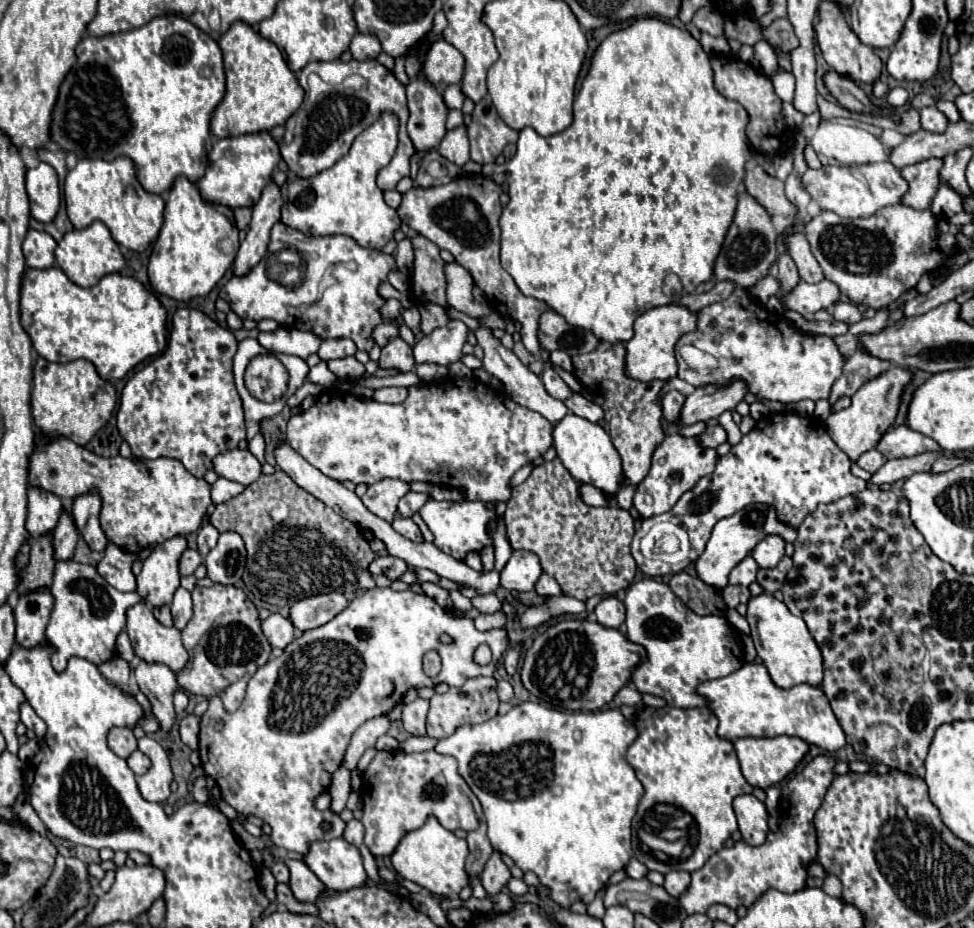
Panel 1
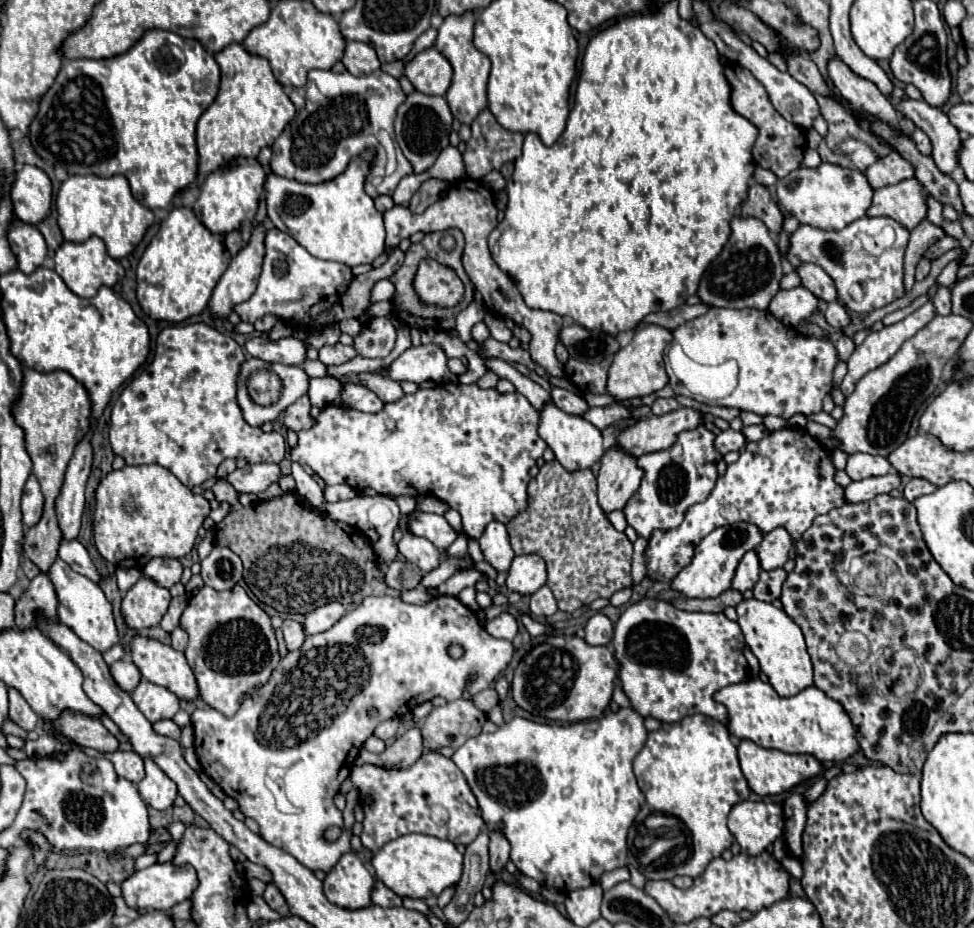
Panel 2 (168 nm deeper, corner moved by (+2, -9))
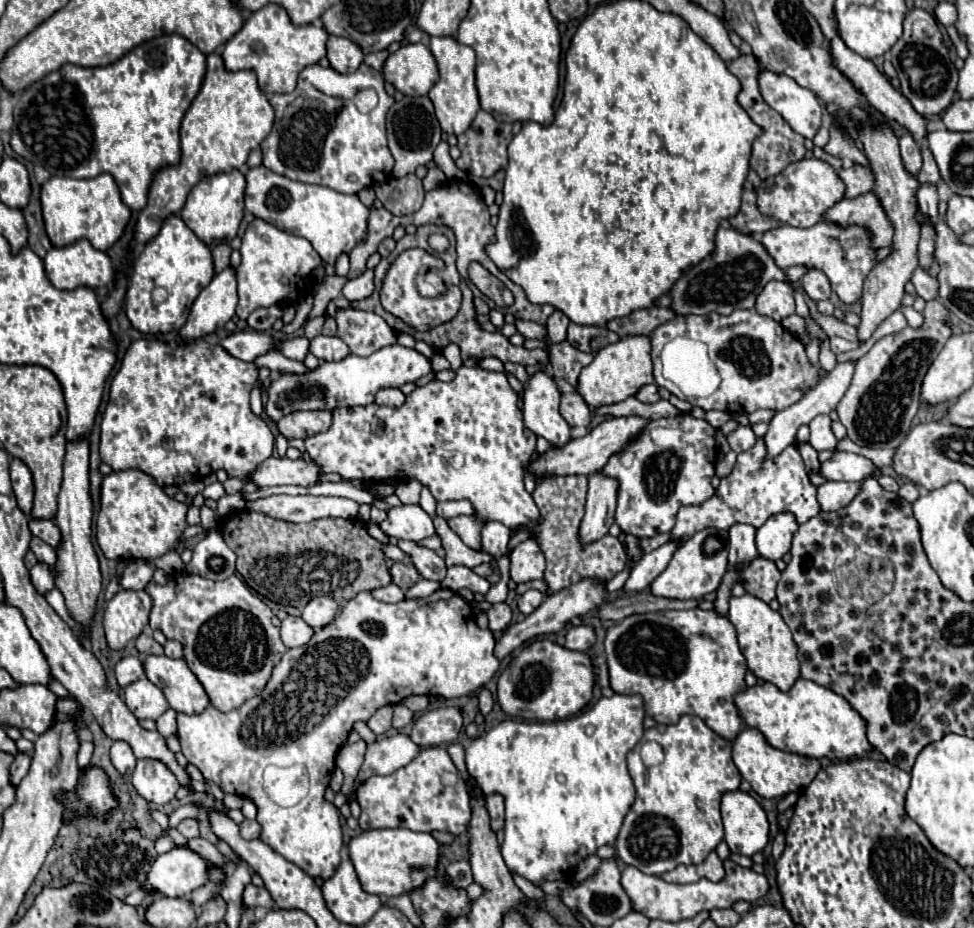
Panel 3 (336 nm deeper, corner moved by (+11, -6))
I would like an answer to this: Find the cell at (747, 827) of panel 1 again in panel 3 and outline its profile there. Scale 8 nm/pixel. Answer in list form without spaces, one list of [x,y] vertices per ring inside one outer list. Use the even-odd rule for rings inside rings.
[[[730,791],[722,797],[724,841],[730,851],[752,857],[770,839],[770,825],[762,805],[748,793]]]

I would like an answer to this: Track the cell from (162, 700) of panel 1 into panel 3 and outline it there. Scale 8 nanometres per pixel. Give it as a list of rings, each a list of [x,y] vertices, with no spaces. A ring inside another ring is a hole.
[[[146,677],[126,687],[124,701],[138,719],[158,719],[168,709],[168,701],[164,693]]]

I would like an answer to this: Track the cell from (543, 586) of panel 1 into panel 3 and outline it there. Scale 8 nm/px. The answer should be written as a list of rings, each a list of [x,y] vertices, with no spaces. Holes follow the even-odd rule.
[[[528,589],[528,591],[518,599],[518,609],[520,609],[524,615],[530,615],[542,601],[544,601],[542,591],[538,591],[538,589]]]

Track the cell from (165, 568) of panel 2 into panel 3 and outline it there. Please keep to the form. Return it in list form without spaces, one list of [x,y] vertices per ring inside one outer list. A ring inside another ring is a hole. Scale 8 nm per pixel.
[[[134,559],[128,563],[120,577],[120,587],[122,589],[144,589],[156,571],[156,565],[146,561],[146,559]]]

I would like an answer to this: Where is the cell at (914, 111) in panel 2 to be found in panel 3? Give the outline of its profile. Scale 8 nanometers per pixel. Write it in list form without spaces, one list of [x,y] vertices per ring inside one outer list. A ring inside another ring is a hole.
[[[836,33],[836,35],[832,37],[832,41],[830,41],[830,53],[832,53],[834,65],[838,67],[838,71],[840,71],[844,77],[848,77],[848,79],[852,81],[852,85],[866,97],[866,101],[868,101],[876,111],[880,111],[888,121],[892,119],[892,121],[900,123],[902,127],[906,127],[906,129],[912,133],[912,137],[914,137],[916,141],[926,139],[926,135],[928,135],[928,119],[922,117],[922,115],[912,107],[912,103],[910,103],[900,91],[896,91],[896,89],[888,83],[888,79],[884,77],[884,73],[880,73],[878,67],[876,67],[870,59],[864,59],[864,57],[860,57],[858,53],[850,51],[838,33]]]

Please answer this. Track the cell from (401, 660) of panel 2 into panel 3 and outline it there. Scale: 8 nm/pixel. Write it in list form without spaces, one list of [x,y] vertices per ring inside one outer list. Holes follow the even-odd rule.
[[[438,589],[430,597],[424,597],[424,599],[404,599],[402,603],[396,603],[396,605],[378,601],[368,591],[364,591],[362,595],[356,595],[354,599],[350,599],[350,603],[346,603],[346,607],[336,615],[336,619],[330,625],[326,625],[322,629],[316,629],[312,639],[306,645],[288,649],[282,655],[280,663],[274,667],[272,677],[266,683],[266,687],[256,697],[252,697],[246,703],[242,703],[238,709],[232,709],[228,713],[220,713],[218,709],[208,707],[202,713],[194,713],[194,715],[178,713],[178,739],[180,739],[180,745],[182,745],[182,753],[184,753],[184,757],[190,763],[194,763],[202,771],[206,781],[216,783],[224,793],[234,793],[238,797],[246,797],[246,799],[254,801],[254,805],[258,809],[256,821],[262,827],[260,839],[266,845],[270,845],[284,859],[288,859],[294,865],[298,865],[310,877],[328,879],[334,873],[334,869],[338,867],[338,863],[340,863],[342,827],[340,827],[340,819],[338,819],[338,809],[324,799],[324,791],[328,789],[328,783],[330,783],[334,767],[336,767],[336,763],[334,763],[336,761],[336,753],[346,743],[354,723],[356,721],[368,721],[380,707],[402,703],[410,695],[440,695],[440,697],[450,699],[450,697],[462,697],[462,695],[474,693],[474,689],[484,687],[494,677],[494,673],[500,667],[500,659],[494,655],[494,647],[496,647],[496,639],[494,639],[492,631],[490,629],[480,629],[478,623],[476,623],[472,607],[458,593],[454,593],[450,589]]]

